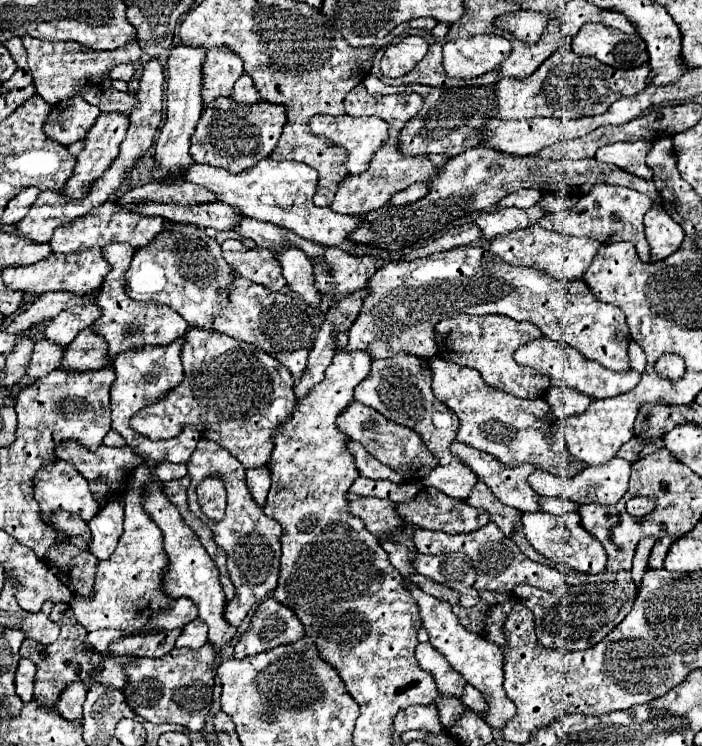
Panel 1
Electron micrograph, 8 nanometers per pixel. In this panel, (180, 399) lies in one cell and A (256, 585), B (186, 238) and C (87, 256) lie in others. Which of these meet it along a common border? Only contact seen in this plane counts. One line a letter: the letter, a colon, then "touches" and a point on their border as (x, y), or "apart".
A: touches (225, 449)
B: touches (201, 327)
C: apart

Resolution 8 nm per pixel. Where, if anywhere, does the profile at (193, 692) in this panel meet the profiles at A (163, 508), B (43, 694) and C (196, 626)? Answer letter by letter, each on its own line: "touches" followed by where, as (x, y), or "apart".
A: touches (213, 645)
B: touches (124, 671)
C: touches (191, 648)

